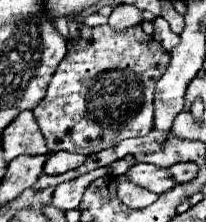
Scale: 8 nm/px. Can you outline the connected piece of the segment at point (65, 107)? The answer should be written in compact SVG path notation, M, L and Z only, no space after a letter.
M82 23L78 31L78 41L68 45L68 55L58 65L46 97L34 109L34 117L52 153L70 151L94 155L118 145L122 139L140 137L154 129L154 87L170 65L170 53L154 37L146 35L140 25L126 31L112 31L108 25L88 27Z

